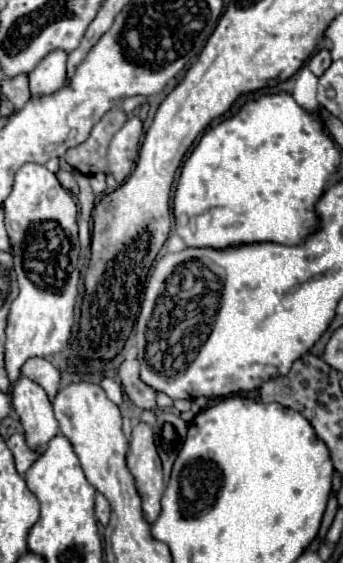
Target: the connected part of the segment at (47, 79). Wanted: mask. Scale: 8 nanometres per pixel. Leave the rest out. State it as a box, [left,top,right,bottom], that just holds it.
[29,51,67,97]

